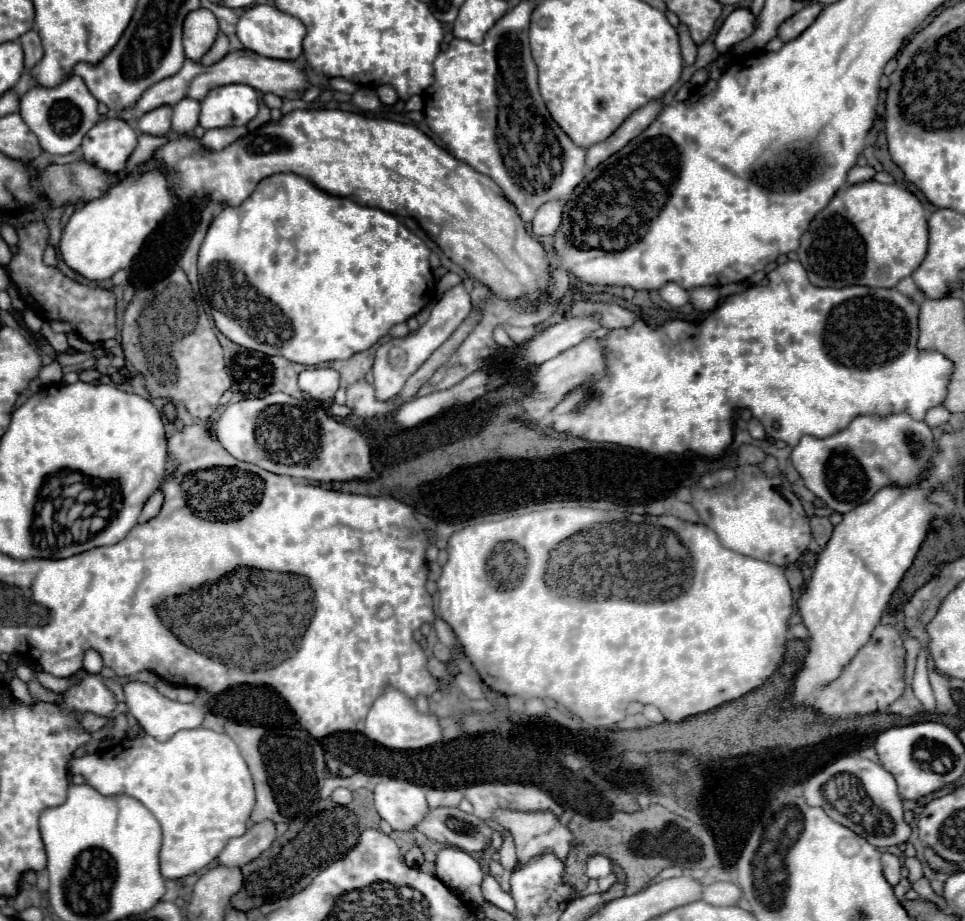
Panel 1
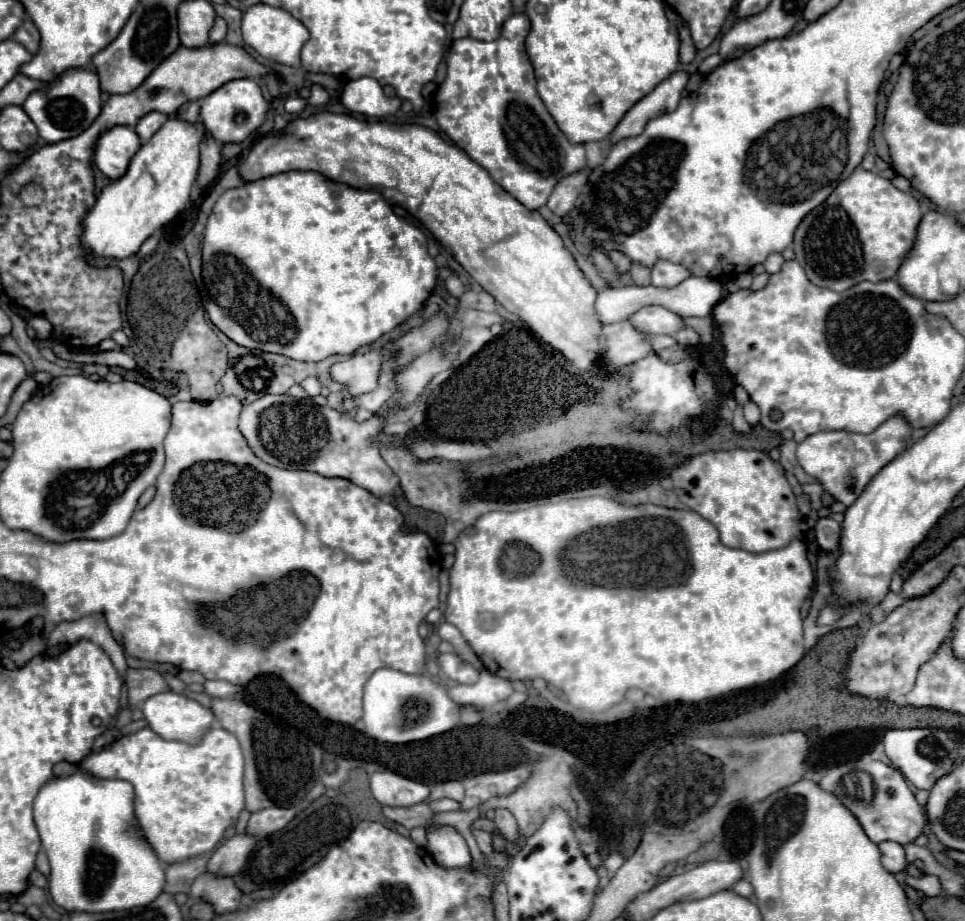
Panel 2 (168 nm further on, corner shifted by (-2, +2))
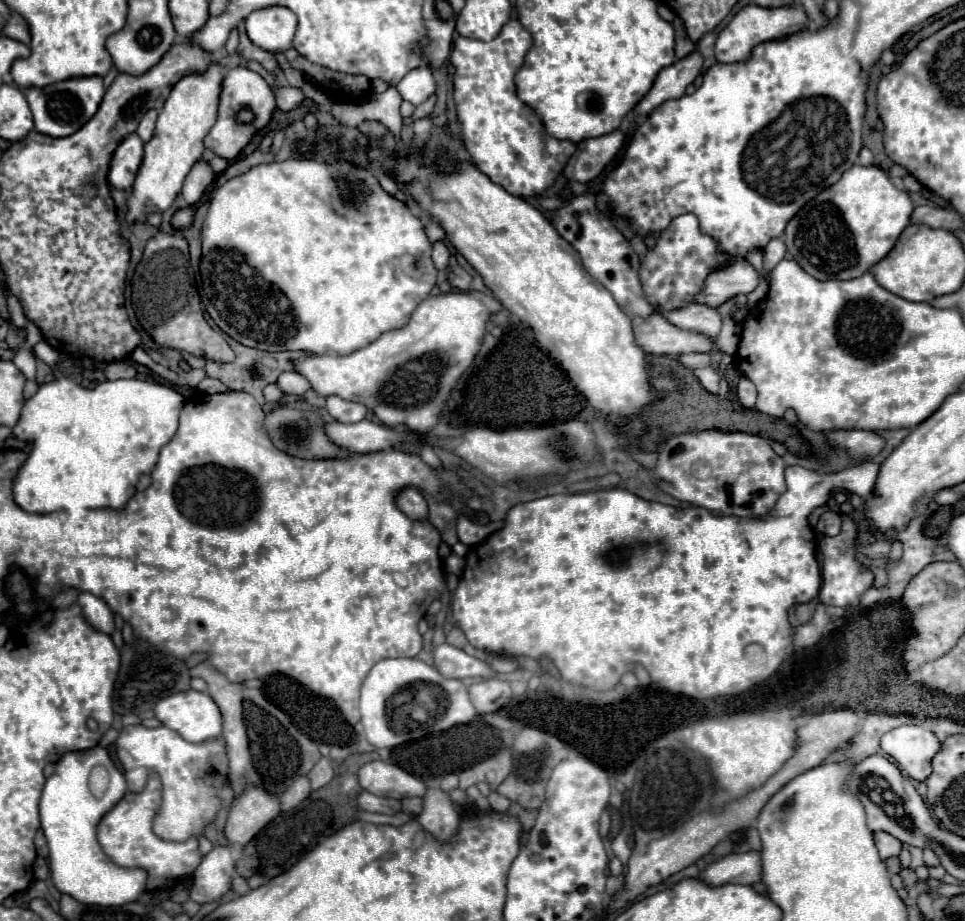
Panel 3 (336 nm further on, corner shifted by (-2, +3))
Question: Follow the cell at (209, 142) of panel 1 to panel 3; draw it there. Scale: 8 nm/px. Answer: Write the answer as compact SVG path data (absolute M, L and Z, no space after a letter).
M196 163L192 169L190 169L190 173L186 175L186 179L184 179L184 185L182 185L182 191L180 191L180 195L182 195L182 199L192 207L194 203L198 203L200 199L202 199L202 195L204 195L204 191L206 191L206 187L214 181L214 173L212 173L212 169L210 169L210 165L208 163Z

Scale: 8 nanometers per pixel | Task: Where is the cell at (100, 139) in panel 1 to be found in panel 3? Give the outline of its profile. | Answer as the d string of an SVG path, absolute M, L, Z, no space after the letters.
M132 133L114 151L108 179L116 189L130 191L130 185L134 183L134 177L138 173L138 165L142 163L142 149L144 143L136 133Z

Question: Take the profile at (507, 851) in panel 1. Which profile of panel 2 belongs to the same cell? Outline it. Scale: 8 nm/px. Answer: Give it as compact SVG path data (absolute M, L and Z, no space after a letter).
M496 810L494 812L494 824L498 828L498 832L508 840L508 842L516 842L520 838L518 834L518 826L514 816L508 810Z

